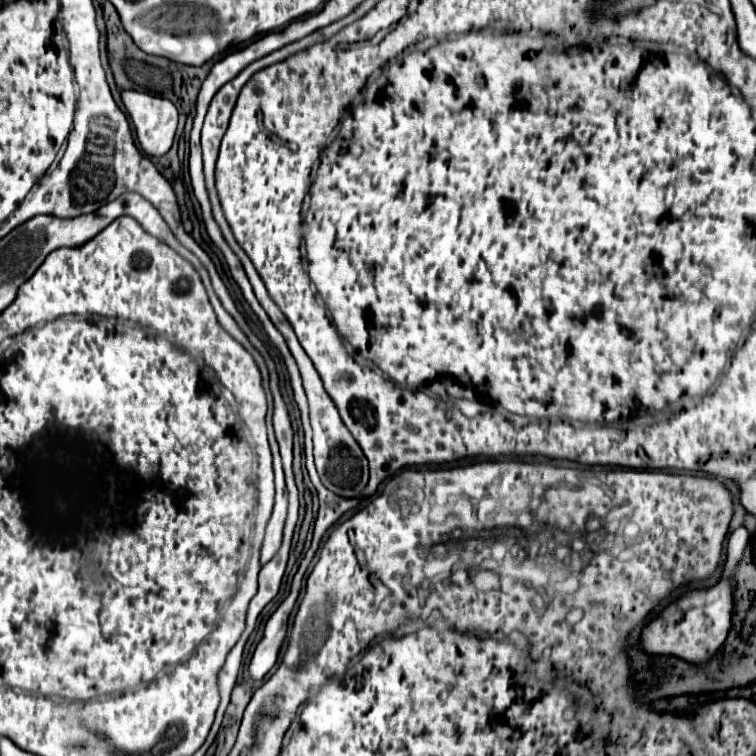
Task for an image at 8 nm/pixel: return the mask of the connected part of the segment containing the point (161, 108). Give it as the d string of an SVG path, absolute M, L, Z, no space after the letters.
M122 90L122 102L136 126L142 150L148 156L164 156L176 134L176 106L166 98L138 90Z

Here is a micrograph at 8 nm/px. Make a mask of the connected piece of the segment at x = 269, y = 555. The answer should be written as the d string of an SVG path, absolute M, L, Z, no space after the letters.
M272 422L268 424L268 440L270 440L270 448L272 448L272 456L274 456L274 474L276 474L276 504L274 504L274 512L272 518L266 526L266 538L264 538L264 546L262 546L262 556L260 562L266 564L274 558L274 554L278 552L280 544L282 544L282 530L284 530L284 522L286 522L286 512L288 512L288 492L286 492L286 482L284 482L284 472L282 472L282 460L280 460L280 452L278 452L278 442L274 438L274 430L272 430Z

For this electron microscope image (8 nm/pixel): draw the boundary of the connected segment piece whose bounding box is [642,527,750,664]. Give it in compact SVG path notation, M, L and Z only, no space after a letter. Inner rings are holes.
M739 527L728 536L727 559L724 563L722 580L718 586L702 589L686 589L672 602L658 618L648 622L642 630L642 648L650 654L668 654L682 658L688 664L704 664L726 640L732 628L734 596L732 596L732 578L750 539L750 532ZM710 614L710 616L708 616ZM706 620L706 622L702 622Z

